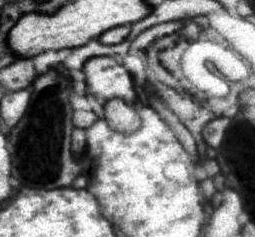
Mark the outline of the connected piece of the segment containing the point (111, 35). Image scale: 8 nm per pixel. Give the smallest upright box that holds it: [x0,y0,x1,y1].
[98,26,130,44]

